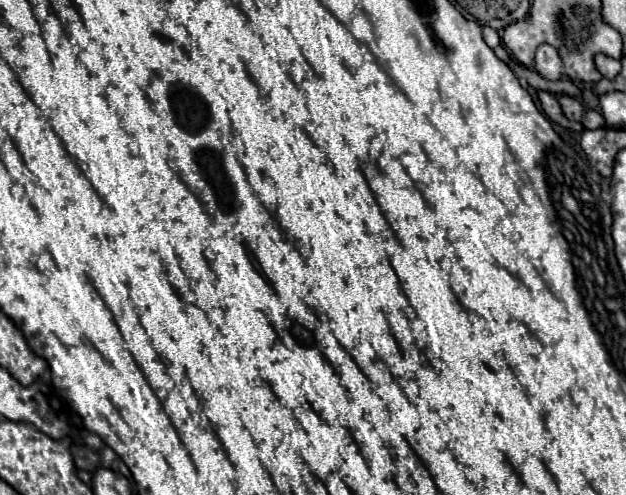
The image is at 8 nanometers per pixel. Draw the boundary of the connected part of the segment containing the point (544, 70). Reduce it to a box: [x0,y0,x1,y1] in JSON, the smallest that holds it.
[535,44,561,80]

